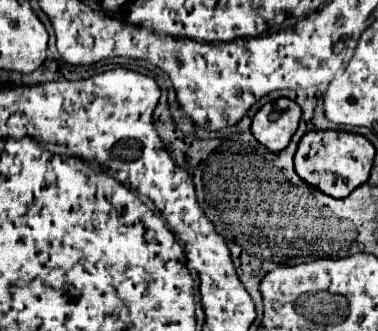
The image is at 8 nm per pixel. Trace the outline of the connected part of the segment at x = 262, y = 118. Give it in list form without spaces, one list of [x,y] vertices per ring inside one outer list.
[[[279,98],[265,104],[253,118],[253,136],[271,152],[281,152],[291,142],[291,136],[299,128],[301,108],[289,98]]]

